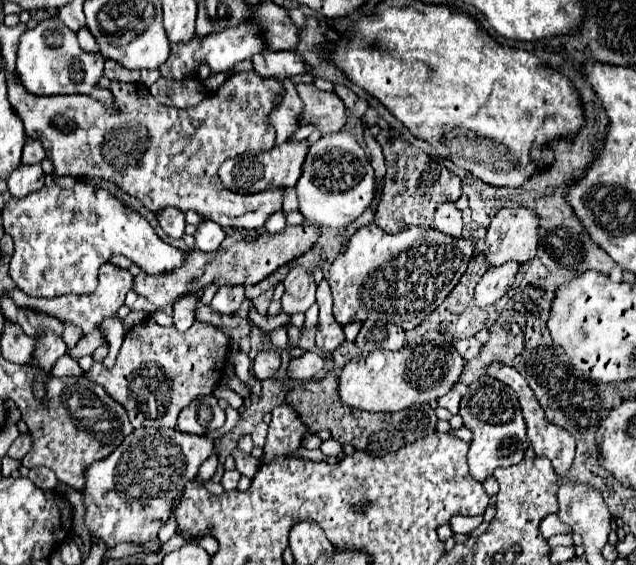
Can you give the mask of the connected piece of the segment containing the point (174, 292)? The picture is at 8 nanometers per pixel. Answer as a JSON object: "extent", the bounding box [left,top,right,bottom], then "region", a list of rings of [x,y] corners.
{"extent":[134,223,320,307],"region":[[[306,223],[300,227],[286,227],[282,233],[274,233],[274,235],[262,233],[258,239],[250,239],[250,237],[244,237],[242,233],[234,233],[234,235],[228,235],[216,251],[204,253],[194,249],[186,253],[184,265],[180,265],[180,269],[174,269],[174,273],[160,273],[160,275],[140,273],[138,277],[134,277],[134,291],[140,297],[148,299],[150,303],[158,307],[166,307],[166,305],[172,305],[182,295],[204,291],[206,285],[216,285],[216,287],[256,285],[268,275],[272,275],[276,269],[280,269],[282,265],[310,251],[318,241],[318,237],[320,237],[320,227],[306,225]]]}

